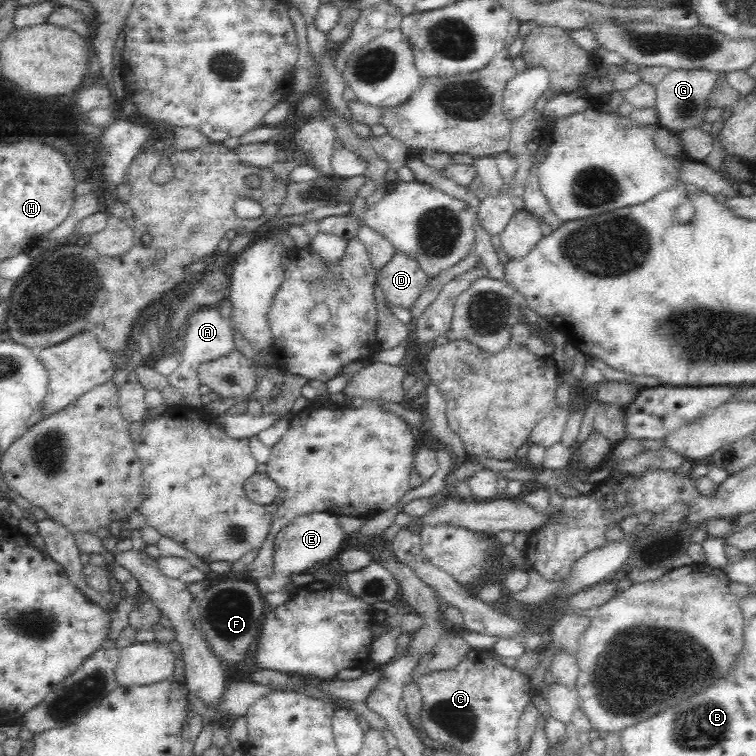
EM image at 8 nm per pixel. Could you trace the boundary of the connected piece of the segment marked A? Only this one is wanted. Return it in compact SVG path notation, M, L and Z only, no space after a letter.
M217 306L191 312L186 324L187 328L182 333L182 351L179 354L179 365L166 377L168 384L181 392L182 407L203 409L204 405L200 401L201 382L197 375L198 365L201 362L213 361L236 352L234 332L231 329L230 321L220 315Z

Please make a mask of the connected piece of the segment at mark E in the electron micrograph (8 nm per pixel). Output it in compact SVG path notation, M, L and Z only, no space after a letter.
M326 511L303 514L293 518L288 526L279 530L274 536L272 574L266 578L256 578L257 589L261 594L264 594L290 586L294 574L306 572L308 568L312 568L320 560L338 556L346 535L346 532L339 525L338 516Z

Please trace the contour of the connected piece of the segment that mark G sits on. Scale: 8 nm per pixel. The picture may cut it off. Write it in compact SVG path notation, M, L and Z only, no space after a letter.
M670 69L664 78L655 86L657 94L657 125L667 127L675 134L684 127L700 126L699 122L703 110L708 107L705 98L715 85L720 73L706 69Z

